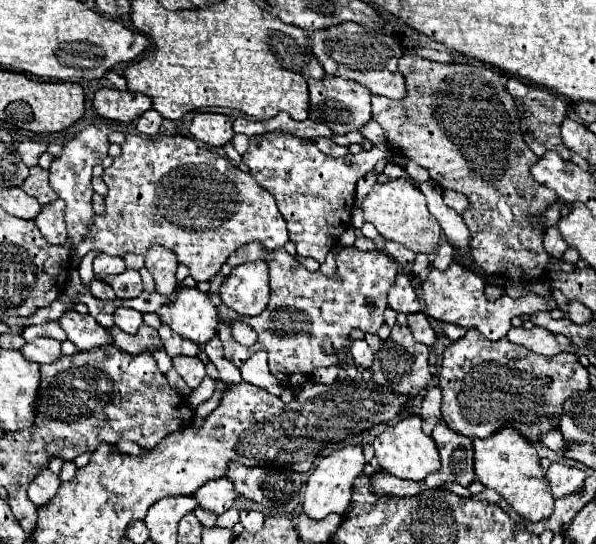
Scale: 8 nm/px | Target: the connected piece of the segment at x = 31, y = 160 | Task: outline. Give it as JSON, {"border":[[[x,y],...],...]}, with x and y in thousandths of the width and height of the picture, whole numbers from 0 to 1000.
{"border":[[[39,259],[39,263],[32,263],[29,281],[32,281],[32,289],[39,292],[39,300],[42,300],[45,307],[59,307],[59,303],[62,303],[62,289],[65,289],[69,281],[76,281],[76,274],[79,274],[79,263]]]}

